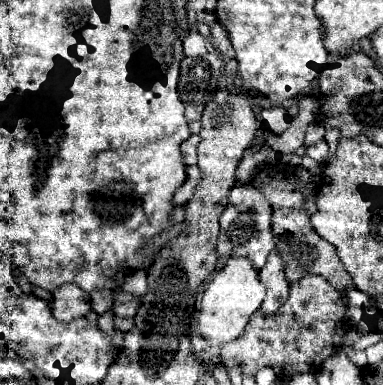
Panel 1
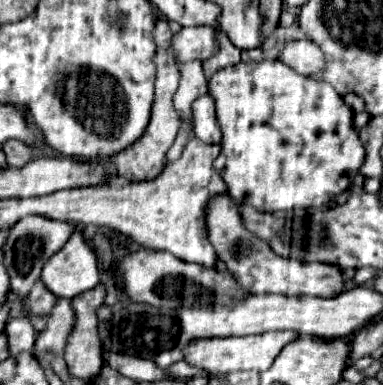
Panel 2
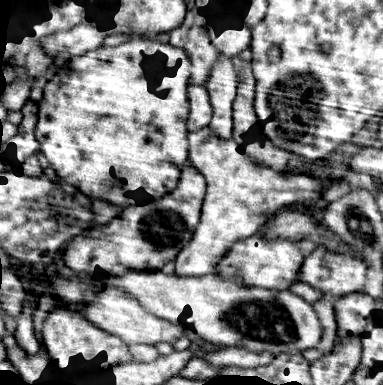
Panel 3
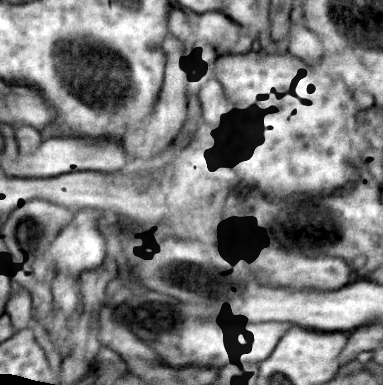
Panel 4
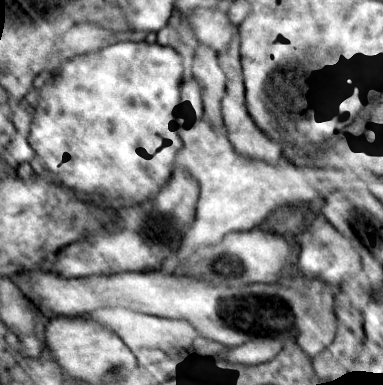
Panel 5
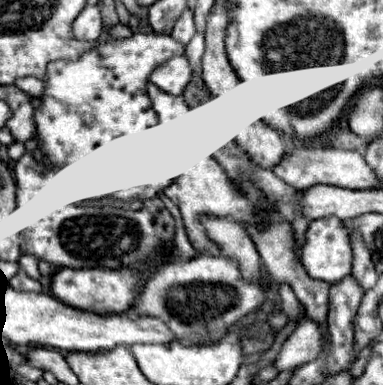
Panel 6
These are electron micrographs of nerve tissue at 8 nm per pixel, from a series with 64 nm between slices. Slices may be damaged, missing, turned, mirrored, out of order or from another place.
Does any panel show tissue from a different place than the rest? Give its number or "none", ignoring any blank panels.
1

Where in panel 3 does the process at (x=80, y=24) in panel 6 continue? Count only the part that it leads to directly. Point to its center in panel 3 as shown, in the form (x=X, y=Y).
(x=63, y=46)

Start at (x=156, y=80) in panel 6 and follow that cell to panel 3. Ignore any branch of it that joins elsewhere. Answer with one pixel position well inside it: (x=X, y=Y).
(x=199, y=109)

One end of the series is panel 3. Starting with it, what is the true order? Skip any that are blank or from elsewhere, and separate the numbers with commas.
3, 5, 2, 4, 6

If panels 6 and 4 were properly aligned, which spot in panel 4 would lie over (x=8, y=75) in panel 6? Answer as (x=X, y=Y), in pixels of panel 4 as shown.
(x=381, y=93)

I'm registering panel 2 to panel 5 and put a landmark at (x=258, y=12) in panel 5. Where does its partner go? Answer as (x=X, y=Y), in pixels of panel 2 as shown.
(x=138, y=32)

